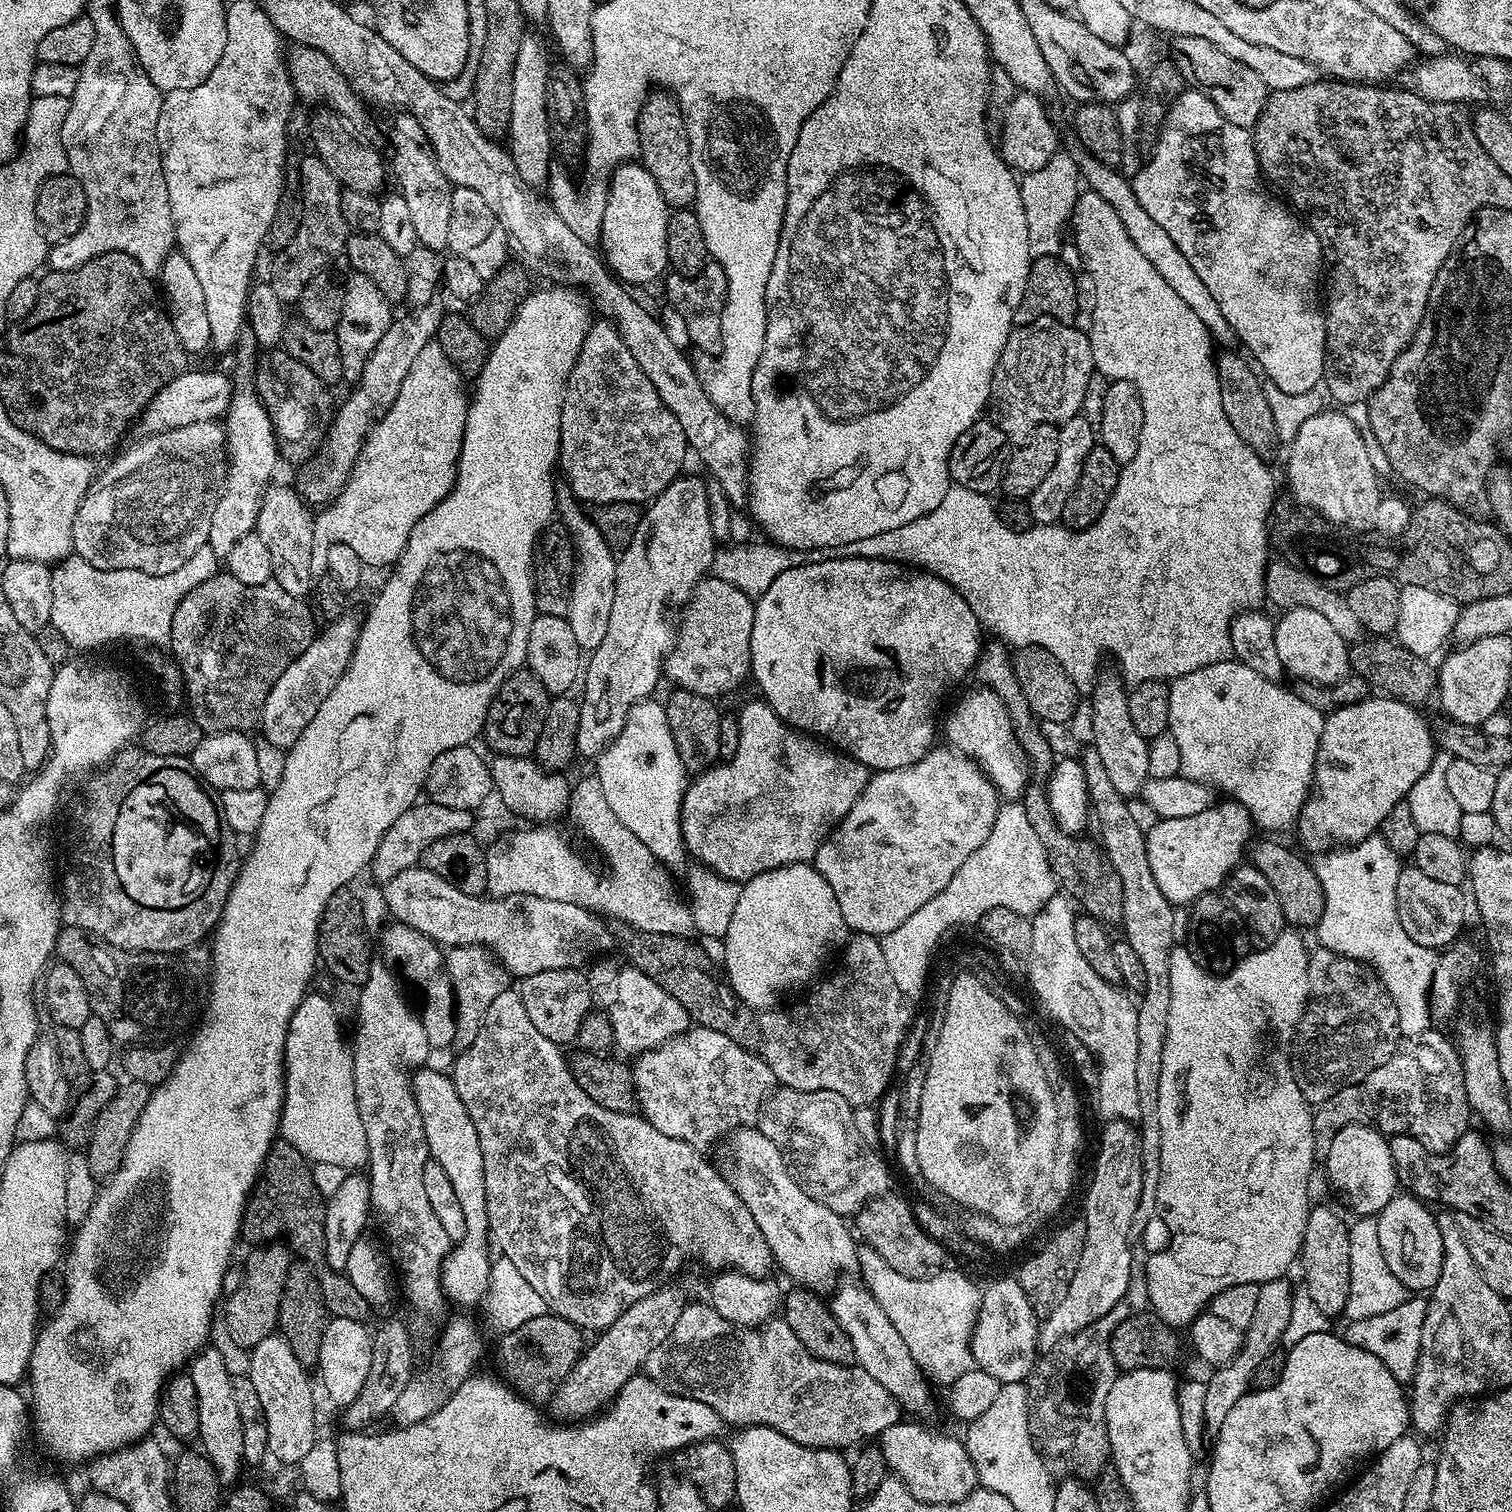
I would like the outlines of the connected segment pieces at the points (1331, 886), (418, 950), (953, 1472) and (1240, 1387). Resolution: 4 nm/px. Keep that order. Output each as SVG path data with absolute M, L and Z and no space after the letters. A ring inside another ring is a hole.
M1378 834L1357 844L1325 851L1320 857L1314 864L1325 892L1325 909L1314 928L1319 947L1358 960L1375 972L1398 1010L1401 1033L1408 1038L1421 1036L1434 1024L1430 997L1438 956L1433 949L1418 946L1402 930L1396 905L1401 857Z
M397 922L390 924L388 933L384 936L383 963L395 969L403 979L405 976L416 987L421 1000L421 1004L418 1004L418 1015L422 1022L422 1030L426 1030L429 1049L451 1049L456 1025L456 999L452 996L450 974L446 970L444 961L445 949L426 934L408 925Z
M901 1422L899 1424L895 1424L894 1426L890 1426L881 1436L878 1437L878 1443L880 1445L880 1449L882 1450L882 1454L884 1455L884 1460L888 1464L888 1472L891 1473L895 1479L902 1481L904 1485L908 1487L910 1490L910 1494L914 1494L914 1498L918 1498L922 1502L926 1502L927 1504L962 1504L965 1503L969 1499L968 1496L971 1494L975 1488L978 1488L978 1481L976 1478L976 1471L974 1470L974 1460L970 1458L970 1454L968 1453L965 1441L963 1439L955 1440L952 1436L943 1436L940 1432L931 1432L928 1428L923 1428L920 1425L920 1422L912 1422L916 1424L907 1424L907 1422Z
M1273 1278L1265 1280L1258 1290L1258 1303L1254 1309L1254 1319L1250 1321L1250 1326L1243 1329L1244 1341L1238 1350L1238 1354L1234 1354L1234 1358L1230 1358L1230 1362L1219 1365L1215 1369L1216 1372L1212 1377L1206 1380L1206 1399L1203 1404L1204 1413L1206 1413L1205 1433L1215 1434L1222 1430L1222 1422L1226 1422L1226 1414L1230 1414L1230 1410L1234 1406L1234 1402L1238 1402L1252 1388L1252 1379L1254 1378L1255 1368L1262 1363L1262 1358L1266 1358L1266 1354L1270 1354L1270 1350L1281 1347L1284 1335L1286 1334L1286 1326L1290 1324L1290 1310L1292 1309L1292 1297L1294 1295L1294 1287L1292 1288L1291 1279Z

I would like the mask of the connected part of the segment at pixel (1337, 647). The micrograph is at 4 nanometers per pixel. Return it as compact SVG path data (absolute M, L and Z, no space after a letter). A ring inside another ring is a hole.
M1289 608L1281 616L1284 617L1275 621L1274 647L1289 677L1296 676L1297 681L1309 680L1312 684L1336 684L1350 675L1349 641L1334 631L1325 616L1305 608Z

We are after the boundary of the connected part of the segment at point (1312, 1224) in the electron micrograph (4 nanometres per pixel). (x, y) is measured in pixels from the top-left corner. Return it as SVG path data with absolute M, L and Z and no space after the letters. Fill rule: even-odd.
M1320 1204L1309 1207L1306 1218L1306 1234L1302 1238L1302 1246L1298 1257L1299 1263L1304 1263L1303 1287L1314 1298L1318 1310L1330 1318L1339 1317L1343 1313L1350 1282L1352 1281L1352 1263L1350 1262L1349 1221L1343 1220L1338 1213L1326 1205Z

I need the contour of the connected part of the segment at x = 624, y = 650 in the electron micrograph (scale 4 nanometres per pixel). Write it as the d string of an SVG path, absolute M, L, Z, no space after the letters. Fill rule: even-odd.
M681 474L672 481L670 486L666 486L666 490L662 490L662 494L658 494L655 500L651 501L643 509L640 521L638 522L638 530L634 530L634 538L630 538L628 545L619 553L616 562L616 577L614 578L614 603L610 609L610 623L606 629L606 635L602 638L602 643L597 648L591 649L589 658L586 660L586 667L582 672L582 688L584 684L584 697L579 697L580 705L580 725L578 726L578 738L576 739L576 751L581 757L589 756L595 758L607 748L608 743L615 738L622 730L622 726L626 722L626 718L630 714L633 706L640 703L641 700L649 699L653 695L652 692L656 688L656 683L662 680L664 670L664 660L668 657L668 652L674 643L674 620L668 617L668 611L671 608L679 609L688 603L688 599L692 597L692 591L696 589L696 583L709 575L710 569L713 567L713 557L718 552L718 541L712 535L712 523L710 522L710 506L708 505L708 484L700 481L699 475Z

